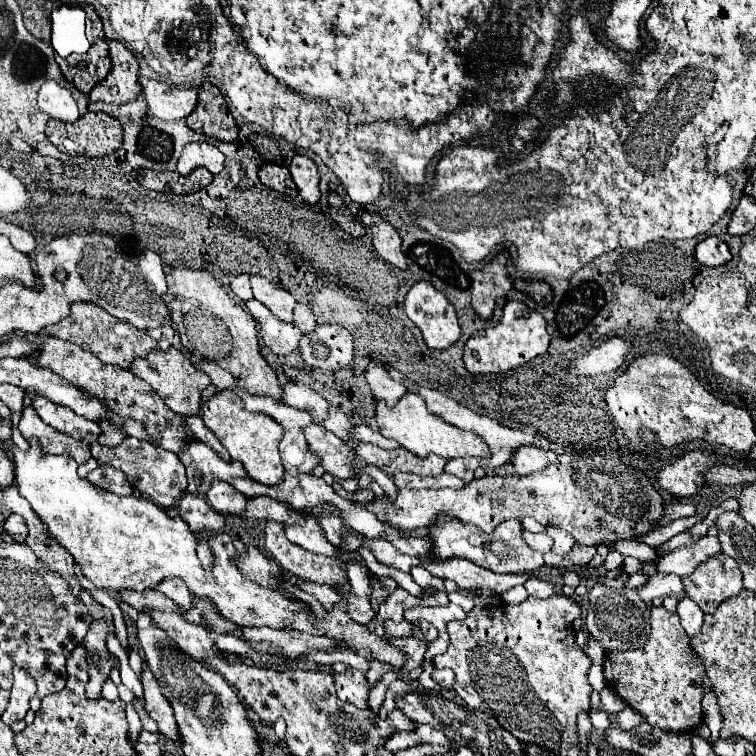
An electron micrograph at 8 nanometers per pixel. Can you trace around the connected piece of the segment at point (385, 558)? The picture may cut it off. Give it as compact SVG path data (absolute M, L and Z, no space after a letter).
M358 535L358 537L360 537L360 539L362 539L362 543L364 543L372 553L374 553L376 561L378 561L378 563L382 563L382 565L388 565L388 567L400 569L400 571L404 571L404 573L410 573L410 567L420 565L420 559L418 559L418 557L412 557L412 555L406 555L406 553L398 551L390 541L384 541L384 539L370 539L370 537L362 537L362 535Z

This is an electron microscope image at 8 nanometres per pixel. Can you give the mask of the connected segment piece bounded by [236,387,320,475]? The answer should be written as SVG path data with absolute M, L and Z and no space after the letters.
M236 387L236 393L238 397L244 401L244 407L248 411L260 411L260 413L266 413L270 415L272 419L276 419L282 427L284 427L284 439L280 441L280 457L282 457L282 463L284 463L284 469L288 473L310 473L316 465L320 465L320 457L314 455L308 447L308 441L304 437L304 427L308 427L312 421L312 415L304 409L298 409L298 407L292 407L292 405L286 405L278 399L272 399L272 397L260 397L260 395L250 395L248 391Z

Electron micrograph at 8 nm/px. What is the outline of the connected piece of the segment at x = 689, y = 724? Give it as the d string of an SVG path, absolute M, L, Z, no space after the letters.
M652 607L650 637L642 649L610 651L604 659L604 675L608 687L620 695L626 705L638 711L646 723L664 731L690 733L702 721L702 673L704 665L690 663L694 655L690 637L682 629L678 615L668 613L664 607Z

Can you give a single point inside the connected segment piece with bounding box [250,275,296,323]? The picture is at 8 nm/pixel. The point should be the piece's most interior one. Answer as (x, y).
(279, 301)

